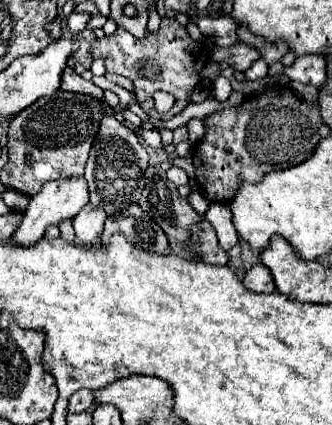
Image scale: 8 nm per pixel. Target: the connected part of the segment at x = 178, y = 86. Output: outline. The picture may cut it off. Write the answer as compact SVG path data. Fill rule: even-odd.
M163 18L159 32L149 32L143 40L137 40L129 32L117 28L115 34L95 40L91 46L91 54L93 58L97 56L105 58L107 72L129 78L135 86L135 96L141 108L149 116L159 118L159 120L171 120L175 114L179 114L189 104L189 94L199 82L199 72L205 66L208 58L208 53L202 44L191 40L185 26L181 26L175 18ZM159 90L173 94L175 100L179 102L179 110L169 110L165 114L159 114L153 102L153 94Z

